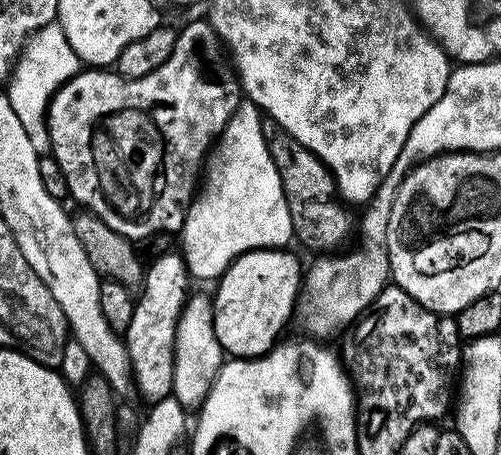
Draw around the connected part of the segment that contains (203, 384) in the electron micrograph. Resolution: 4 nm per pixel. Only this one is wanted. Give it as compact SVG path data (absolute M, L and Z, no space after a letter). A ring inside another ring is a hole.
M191 294L182 316L178 318L178 332L174 342L174 390L172 396L182 408L201 408L224 362L224 352L214 328L214 305L209 294Z

